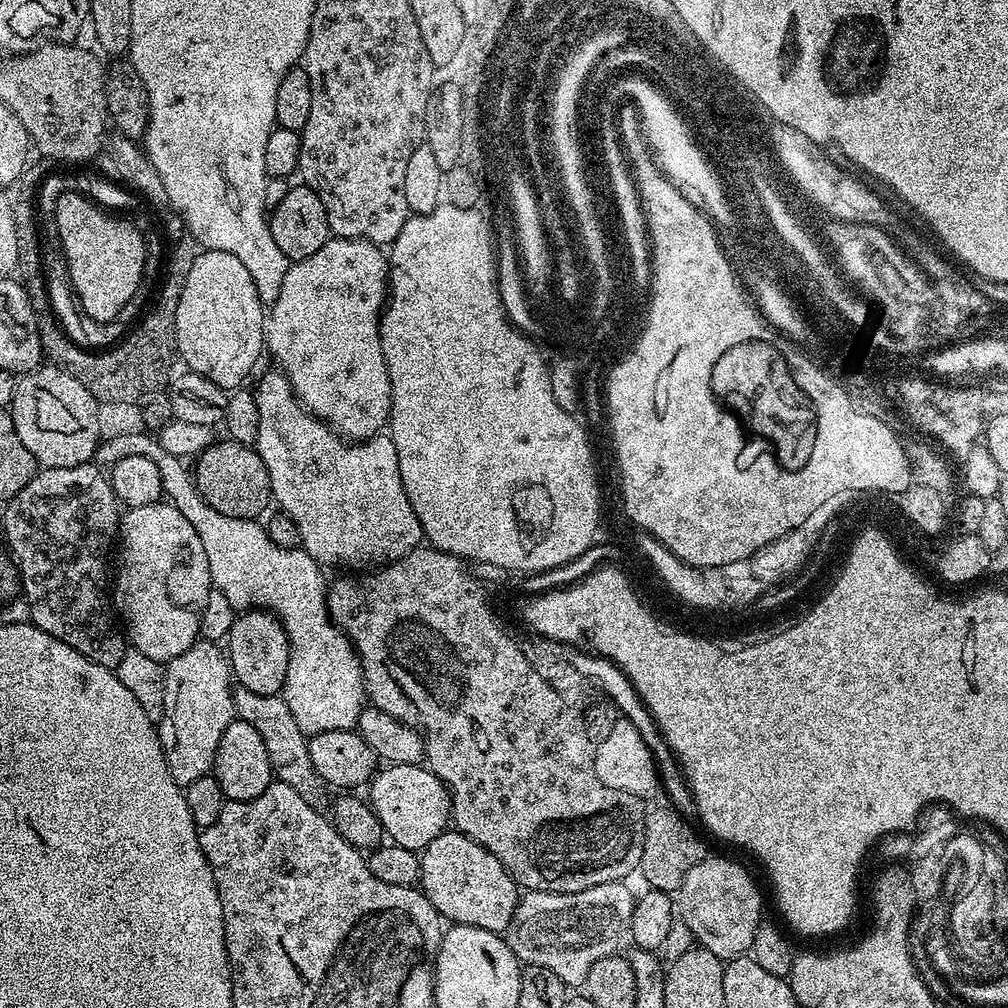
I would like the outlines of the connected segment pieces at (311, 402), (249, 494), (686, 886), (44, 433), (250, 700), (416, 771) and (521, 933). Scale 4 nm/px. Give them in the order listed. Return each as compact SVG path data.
M329 238L322 246L322 250L310 254L310 258L289 263L286 270L286 278L282 280L282 290L278 292L278 298L272 305L266 316L266 352L276 359L275 367L283 372L284 377L290 382L292 392L298 403L304 407L305 412L311 412L319 420L323 420L332 431L344 437L348 442L363 442L377 435L380 428L389 423L392 414L392 391L390 390L390 378L386 358L382 354L382 342L380 341L380 318L386 307L386 297L390 292L390 260L385 249L379 244L371 244L368 240L341 240Z
M217 439L195 457L194 483L204 503L218 510L218 514L226 514L226 518L256 520L260 515L263 517L269 511L268 504L273 503L266 462L262 462L253 445L237 440Z
M705 856L683 878L676 900L680 919L690 927L693 939L701 947L723 960L736 959L751 951L754 934L763 919L764 902L755 878L740 863L724 856Z
M41 366L17 379L10 411L14 430L40 468L69 468L89 463L101 438L98 426L99 403L70 374L55 366Z
M237 687L232 697L237 717L250 722L250 726L254 726L258 734L262 734L266 742L266 750L270 754L273 777L286 782L286 786L291 786L293 790L298 790L298 794L302 794L302 798L306 798L310 806L323 809L326 788L310 762L309 737L305 736L298 722L294 722L294 714L290 714L290 706L286 706L283 695L263 696L254 694L254 690Z
M390 764L381 767L370 781L371 788L372 809L380 820L383 835L391 843L419 853L449 827L452 800L448 796L448 788L428 767L419 764Z
M627 883L603 884L590 886L590 890L581 892L530 892L521 895L520 903L516 905L516 913L506 933L508 945L520 960L521 965L542 966L546 970L558 974L566 986L583 985L590 971L590 966L600 958L606 958L615 953L620 939L625 939L628 923L632 917L634 892L627 888Z

